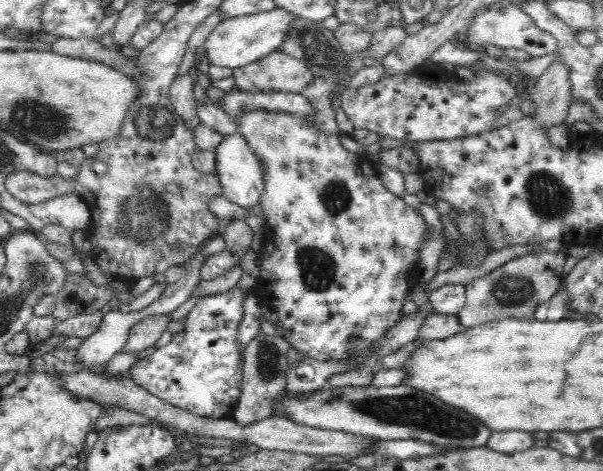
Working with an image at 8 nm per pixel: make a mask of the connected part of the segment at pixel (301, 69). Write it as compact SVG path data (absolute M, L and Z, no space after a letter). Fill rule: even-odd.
M278 50L268 54L259 61L253 61L233 69L233 78L236 88L252 93L256 92L290 92L302 93L315 76L305 61L296 59L287 53Z

